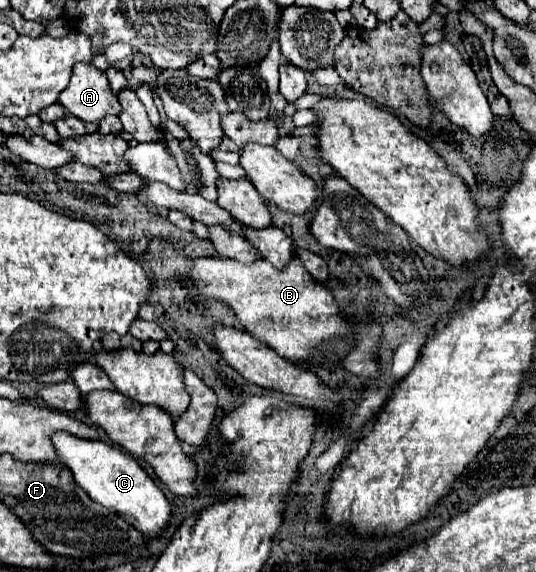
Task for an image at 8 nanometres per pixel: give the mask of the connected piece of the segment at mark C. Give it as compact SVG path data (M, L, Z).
M55 431L51 435L51 443L55 447L57 459L71 471L75 483L85 493L89 493L95 503L121 515L129 525L133 525L147 537L157 537L161 533L171 517L171 507L163 491L129 453L103 441L75 437L67 431Z

